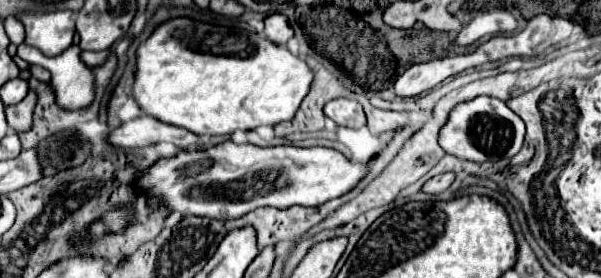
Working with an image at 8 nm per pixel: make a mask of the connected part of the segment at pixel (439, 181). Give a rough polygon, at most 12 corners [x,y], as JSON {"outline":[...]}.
{"outline":[[442,173],[426,181],[424,193],[442,193],[452,181],[454,173]]}

